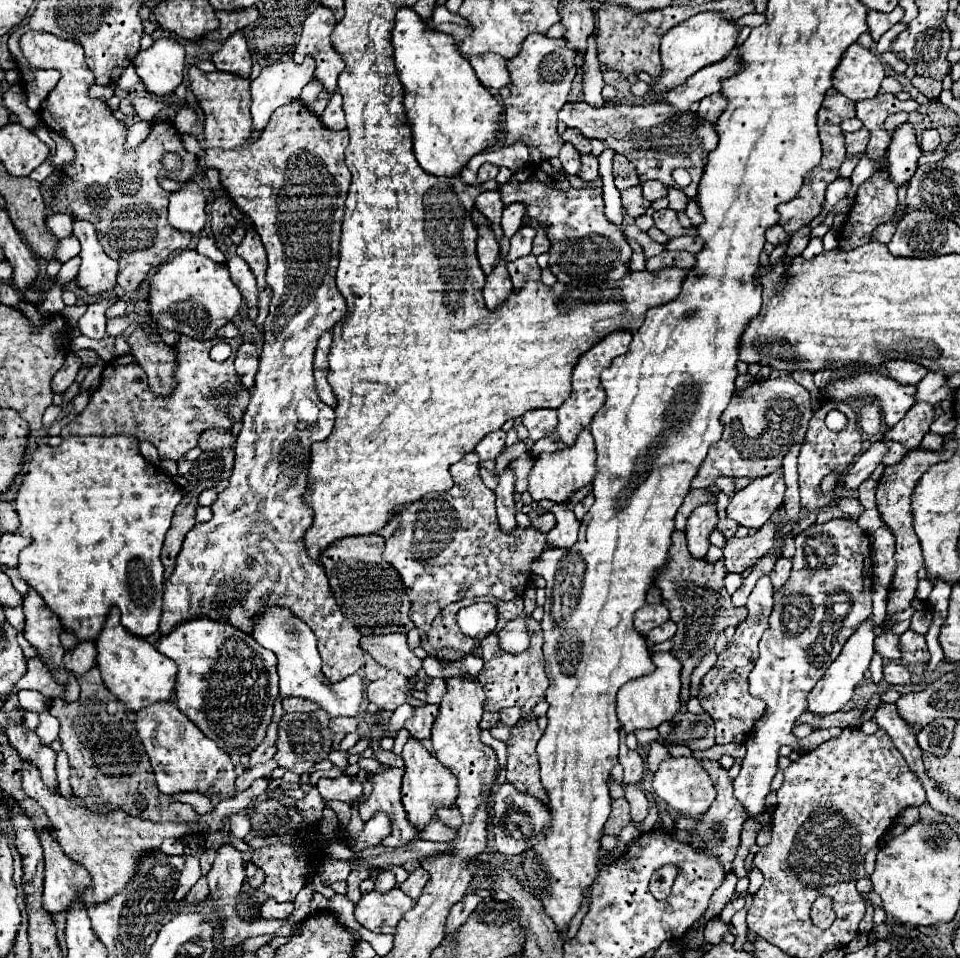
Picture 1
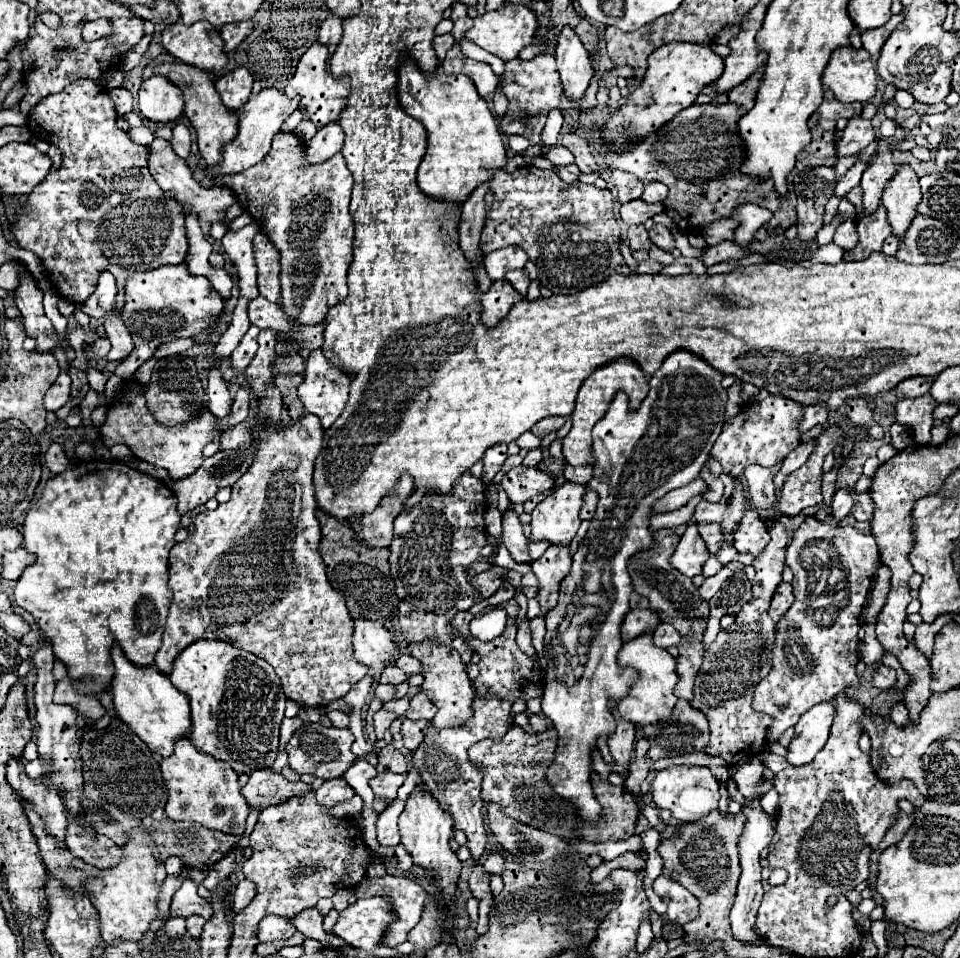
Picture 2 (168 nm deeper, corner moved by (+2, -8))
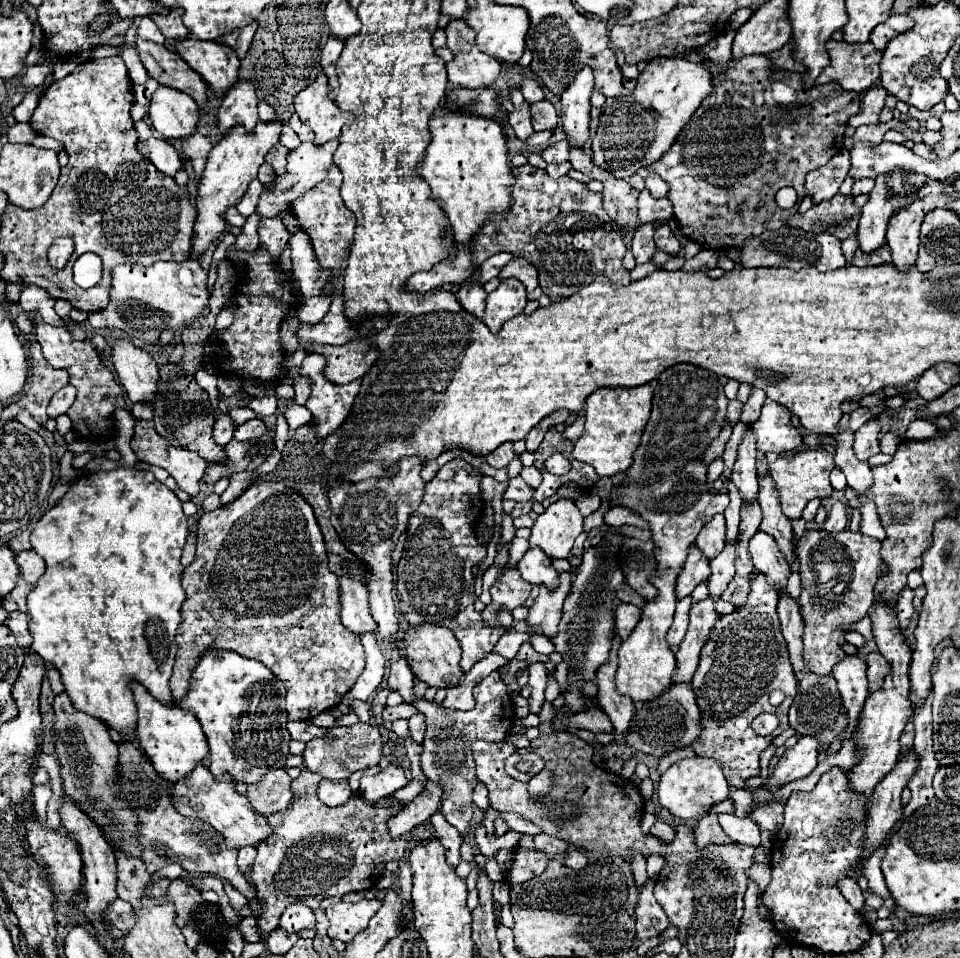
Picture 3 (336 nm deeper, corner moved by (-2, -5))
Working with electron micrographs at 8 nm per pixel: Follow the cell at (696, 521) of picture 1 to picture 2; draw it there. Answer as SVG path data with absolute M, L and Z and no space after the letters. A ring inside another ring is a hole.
M689 524L681 536L681 542L677 544L677 548L671 556L673 568L679 570L681 574L685 574L687 578L693 578L693 576L701 574L707 558L709 558L709 550L697 532L697 526Z

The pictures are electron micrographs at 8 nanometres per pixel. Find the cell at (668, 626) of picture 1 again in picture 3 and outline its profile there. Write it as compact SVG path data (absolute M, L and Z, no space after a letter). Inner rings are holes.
M687 595L687 597L677 601L677 611L675 611L675 617L673 617L673 625L667 631L667 643L669 645L679 645L683 641L685 631L687 631L687 623L689 623L691 603L693 603L691 595Z

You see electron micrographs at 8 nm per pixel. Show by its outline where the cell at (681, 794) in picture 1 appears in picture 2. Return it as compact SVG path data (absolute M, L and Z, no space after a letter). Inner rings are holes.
M667 766L665 770L657 772L651 794L657 808L667 808L675 820L679 822L695 822L709 812L717 810L719 806L719 780L711 774L709 768L703 766Z

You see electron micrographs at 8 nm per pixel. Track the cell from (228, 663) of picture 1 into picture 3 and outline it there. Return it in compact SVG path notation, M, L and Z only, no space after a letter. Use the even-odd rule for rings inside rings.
M209 647L199 655L191 673L189 691L179 701L199 719L209 743L209 769L215 777L225 771L235 781L251 783L275 765L283 767L289 753L285 685L261 661L243 657L235 651Z

